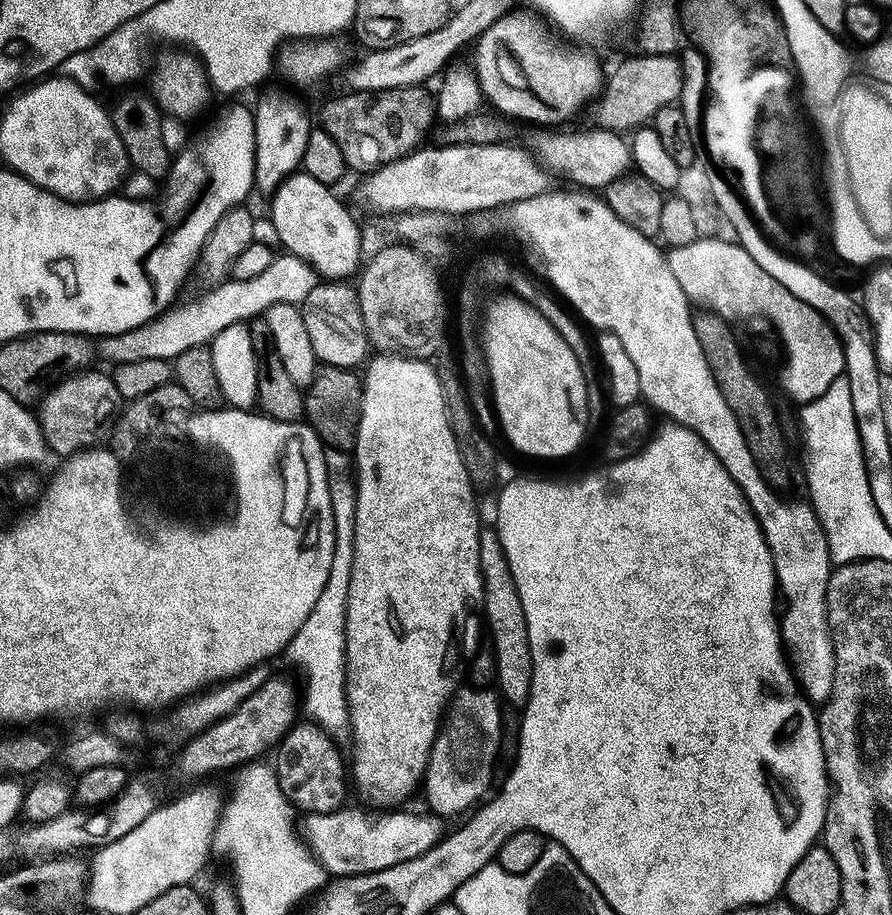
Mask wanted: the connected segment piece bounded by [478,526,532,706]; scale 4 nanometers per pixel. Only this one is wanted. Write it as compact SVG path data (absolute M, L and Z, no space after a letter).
M488 526L481 531L478 562L484 579L482 609L484 608L484 616L488 619L487 635L492 641L492 653L496 659L494 684L499 695L505 701L508 699L509 705L523 706L528 702L532 685L530 638L526 630L526 614L522 610L522 598L518 598L518 586L514 586L514 578L510 574L510 562L506 558L506 550L502 550L502 542L495 527Z

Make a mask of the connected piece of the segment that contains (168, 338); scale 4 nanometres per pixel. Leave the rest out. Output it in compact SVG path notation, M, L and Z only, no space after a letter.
M289 252L283 255L277 255L270 266L254 278L225 279L216 287L209 287L212 289L201 300L196 300L193 304L178 309L177 312L169 311L155 322L143 324L141 328L117 336L103 337L98 344L99 359L109 360L109 365L112 366L133 364L135 360L146 358L162 358L172 362L191 347L211 345L212 339L222 334L226 326L252 322L263 317L272 305L302 304L307 294L310 294L314 286L319 283L319 275L307 261Z

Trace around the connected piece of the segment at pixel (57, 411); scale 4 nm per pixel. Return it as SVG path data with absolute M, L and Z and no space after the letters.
M76 370L65 375L65 380L54 385L52 389L49 387L39 401L38 419L44 440L49 449L55 455L57 452L60 458L67 458L95 445L96 435L103 430L104 423L121 411L122 397L111 375L107 371L92 371Z

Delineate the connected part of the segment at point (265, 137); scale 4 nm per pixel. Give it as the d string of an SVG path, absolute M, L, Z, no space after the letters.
M268 90L254 106L255 118L255 154L254 180L257 188L270 196L276 191L286 177L292 175L303 163L306 141L312 129L301 106L290 96L280 90Z

